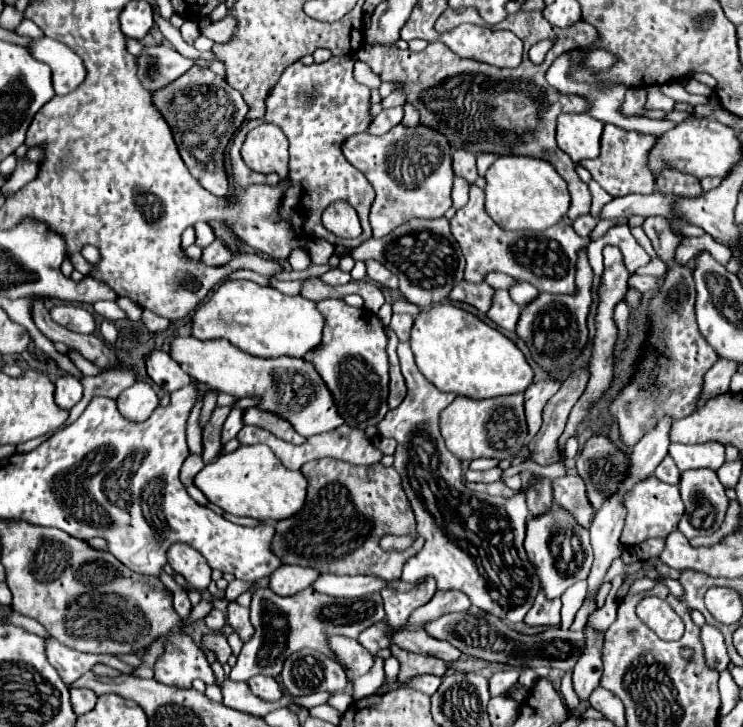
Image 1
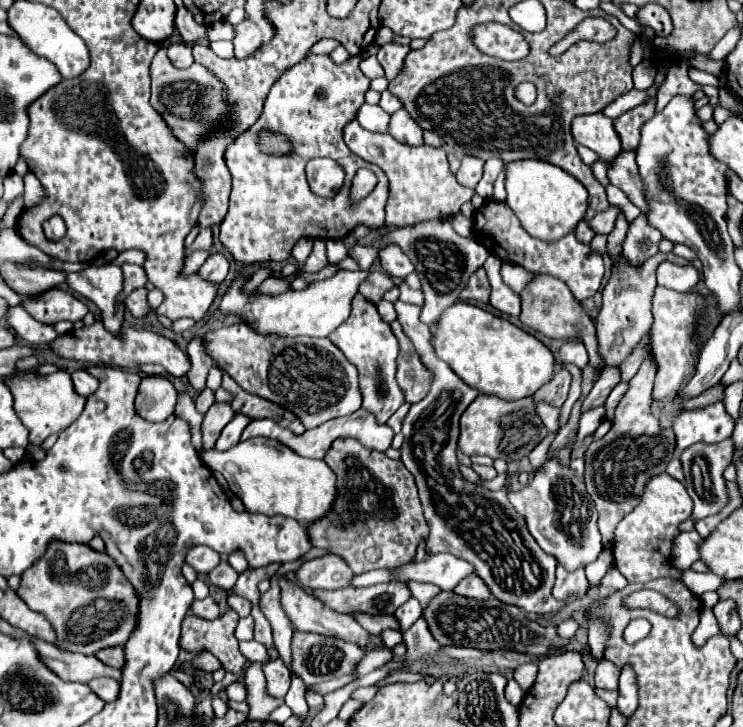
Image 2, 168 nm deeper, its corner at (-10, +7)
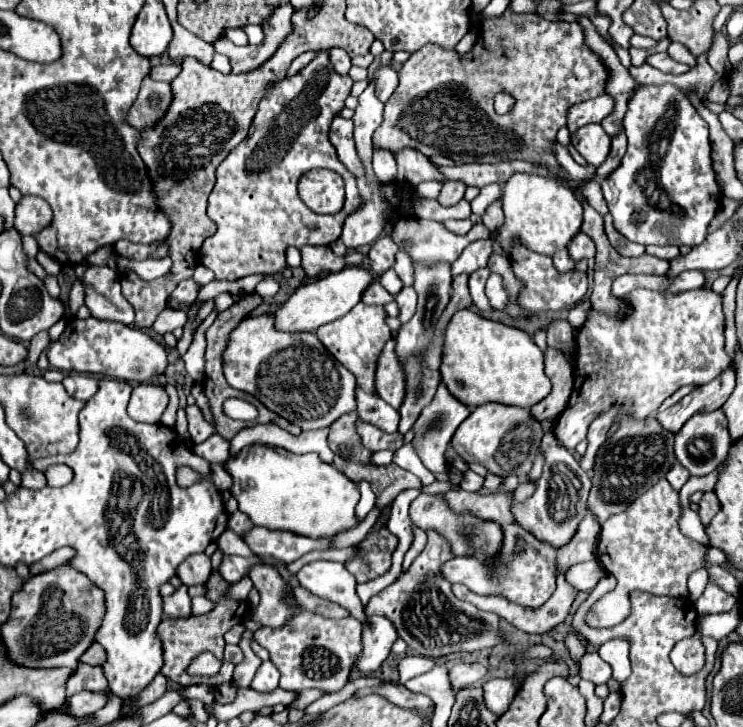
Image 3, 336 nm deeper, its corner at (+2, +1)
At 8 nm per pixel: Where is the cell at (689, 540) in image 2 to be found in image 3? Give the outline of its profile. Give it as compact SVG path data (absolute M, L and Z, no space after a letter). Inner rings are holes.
M694 572L694 574L690 574L690 578L688 578L690 600L696 600L696 598L700 596L700 592L704 592L706 578L708 578L708 574L706 574L706 572Z

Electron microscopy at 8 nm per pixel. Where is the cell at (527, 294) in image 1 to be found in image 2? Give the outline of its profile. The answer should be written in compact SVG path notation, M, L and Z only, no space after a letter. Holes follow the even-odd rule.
M504 262L502 264L502 270L500 270L500 276L504 280L504 284L512 290L512 292L520 292L532 278L532 272L524 270L522 266L516 266L514 262Z

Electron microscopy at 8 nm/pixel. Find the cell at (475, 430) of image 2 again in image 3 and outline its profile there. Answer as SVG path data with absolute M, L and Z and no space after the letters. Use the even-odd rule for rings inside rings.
M488 402L470 412L470 416L456 428L450 444L456 450L456 454L468 464L472 462L482 464L488 468L488 472L498 474L502 478L510 474L526 478L532 468L532 460L536 448L540 446L540 440L542 440L542 428L538 420L532 418L530 410Z

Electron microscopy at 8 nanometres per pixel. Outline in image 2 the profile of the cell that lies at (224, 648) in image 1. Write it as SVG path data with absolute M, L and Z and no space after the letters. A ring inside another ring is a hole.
M228 608L216 620L204 620L198 616L186 616L182 622L180 648L186 652L212 652L224 666L226 672L240 674L246 664L246 658L238 650L238 640L234 628L238 624L238 614Z

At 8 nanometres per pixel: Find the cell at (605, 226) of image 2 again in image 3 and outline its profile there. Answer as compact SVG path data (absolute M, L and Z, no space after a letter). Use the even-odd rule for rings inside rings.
M578 232L570 244L568 244L568 252L570 252L570 258L574 262L582 260L582 258L594 258L594 244L592 244L592 238L590 236L584 236L584 232Z

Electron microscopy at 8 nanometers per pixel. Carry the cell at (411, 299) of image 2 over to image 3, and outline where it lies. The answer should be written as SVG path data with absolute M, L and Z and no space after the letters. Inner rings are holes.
M388 270L384 276L380 276L380 284L382 284L392 296L396 296L396 294L400 292L400 288L402 288L402 282L400 282L400 278L396 276L394 270Z

